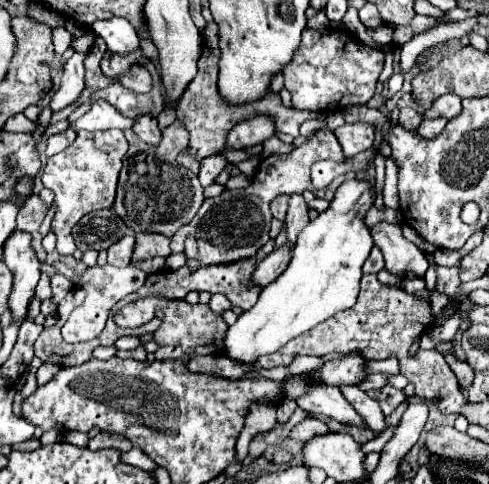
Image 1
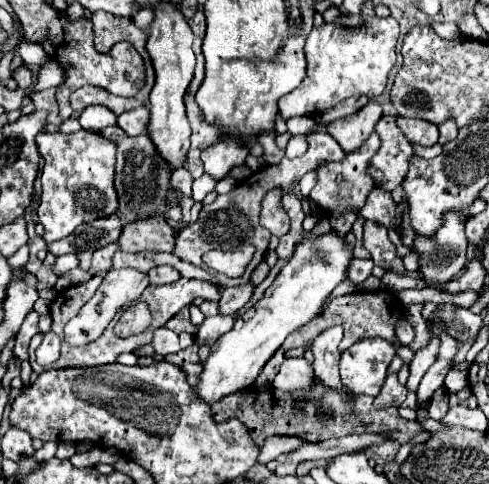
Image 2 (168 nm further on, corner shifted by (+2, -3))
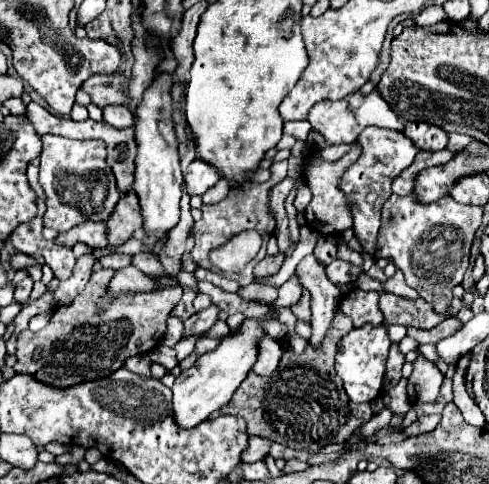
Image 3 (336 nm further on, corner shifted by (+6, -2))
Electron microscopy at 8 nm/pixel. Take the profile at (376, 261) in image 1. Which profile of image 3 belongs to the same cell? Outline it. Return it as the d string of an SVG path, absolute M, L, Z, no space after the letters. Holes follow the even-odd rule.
M334 259L328 267L326 267L326 277L334 283L334 285L348 285L354 283L358 279L358 275L362 273L360 267L354 267L342 259Z

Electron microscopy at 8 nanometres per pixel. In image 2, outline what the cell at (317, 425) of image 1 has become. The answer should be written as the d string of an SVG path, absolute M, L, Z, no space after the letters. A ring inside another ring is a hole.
M270 436L270 438L266 438L264 446L260 448L258 462L266 464L270 460L276 460L280 454L300 448L300 444L302 444L302 440L294 438L294 436Z

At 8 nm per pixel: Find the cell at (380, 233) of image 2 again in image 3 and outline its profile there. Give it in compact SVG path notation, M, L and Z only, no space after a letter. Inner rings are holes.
M368 127L366 131L362 131L356 143L362 147L362 155L358 157L356 163L352 163L344 171L338 187L348 199L348 207L354 217L354 233L358 235L358 241L366 251L366 247L374 247L374 239L378 235L378 225L380 225L380 209L392 195L390 187L394 177L406 167L410 167L418 149L410 139L406 139L404 133L386 131L378 127Z

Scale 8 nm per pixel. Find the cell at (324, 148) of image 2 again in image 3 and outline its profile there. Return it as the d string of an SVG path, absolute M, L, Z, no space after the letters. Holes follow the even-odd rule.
M286 161L274 163L274 165L270 167L270 171L272 171L270 181L266 181L266 183L250 183L250 187L246 187L246 191L242 191L242 195L238 195L238 191L230 191L228 197L222 199L220 203L202 205L202 219L196 221L194 227L192 227L194 241L196 241L196 245L194 245L194 249L192 249L192 257L194 257L194 261L196 261L200 267L210 269L208 253L210 253L212 249L224 245L224 243L230 241L234 235L238 235L238 233L242 233L242 231L246 231L246 229L256 229L256 231L262 235L262 239L264 239L260 253L258 253L258 255L246 265L246 269L240 271L238 275L237 273L231 275L230 273L224 273L227 279L231 278L234 281L238 281L240 285L248 285L248 283L254 281L254 265L256 265L262 257L266 257L266 241L270 239L270 235L274 233L274 227L276 227L276 217L274 217L274 213L270 211L270 205L268 205L268 201L270 201L268 195L270 195L270 189L272 189L274 185L278 185L278 183L286 177L286 167L288 167Z

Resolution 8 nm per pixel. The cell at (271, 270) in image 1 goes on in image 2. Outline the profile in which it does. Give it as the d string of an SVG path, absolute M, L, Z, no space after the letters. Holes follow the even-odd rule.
M246 282L246 284L240 284L240 286L232 286L232 288L224 288L222 290L222 300L218 302L220 314L234 314L240 308L244 308L250 302L250 298L252 298L254 288L256 286L252 282Z

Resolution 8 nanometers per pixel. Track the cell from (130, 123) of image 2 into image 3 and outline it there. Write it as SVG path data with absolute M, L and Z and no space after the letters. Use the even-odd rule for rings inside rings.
M110 105L110 107L104 107L102 111L104 111L104 121L114 127L132 127L134 125L134 117L126 105Z

